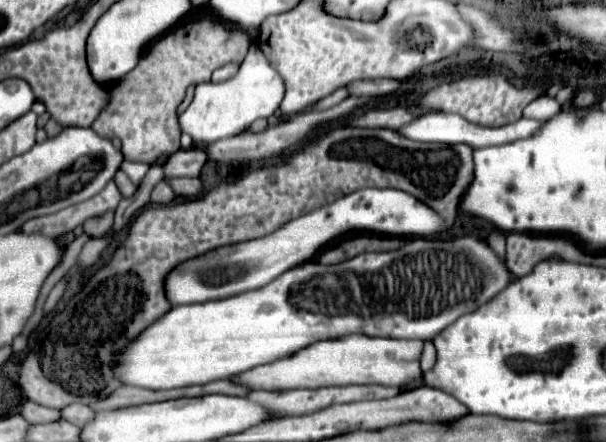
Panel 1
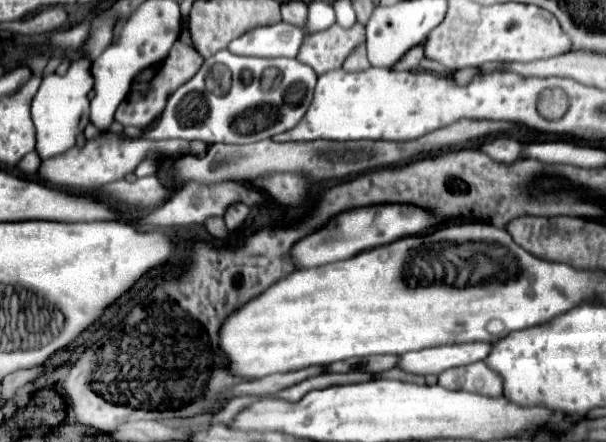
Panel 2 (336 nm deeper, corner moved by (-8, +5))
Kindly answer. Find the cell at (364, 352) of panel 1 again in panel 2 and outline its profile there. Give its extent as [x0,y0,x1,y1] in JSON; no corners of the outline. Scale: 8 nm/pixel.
[399,343,491,375]

